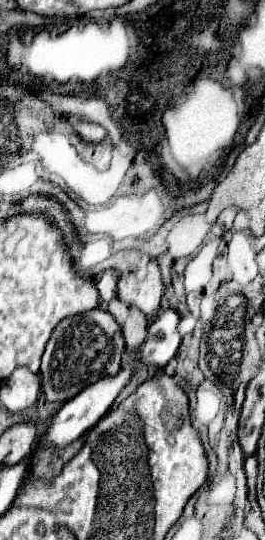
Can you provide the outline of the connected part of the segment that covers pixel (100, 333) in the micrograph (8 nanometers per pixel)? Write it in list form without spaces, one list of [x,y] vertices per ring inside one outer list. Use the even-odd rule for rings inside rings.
[[[95,308],[61,320],[45,346],[39,370],[45,400],[67,402],[99,378],[117,374],[123,352],[125,342],[121,336],[121,328],[109,312]]]

